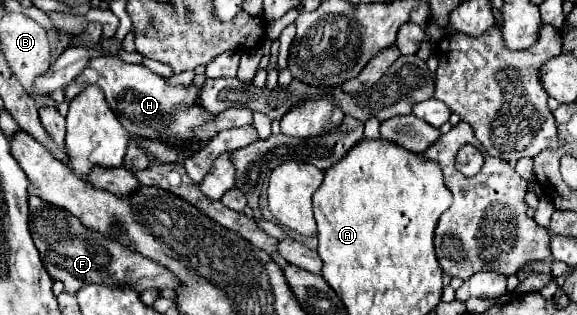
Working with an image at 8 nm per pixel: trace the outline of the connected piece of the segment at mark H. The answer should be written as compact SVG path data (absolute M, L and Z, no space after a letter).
M94 57L76 81L100 85L110 109L132 137L148 135L148 139L196 139L192 131L216 117L208 115L208 111L200 111L200 107L192 107L192 99L200 95L200 87L168 85L164 77L156 75L148 67L130 65L122 59Z

